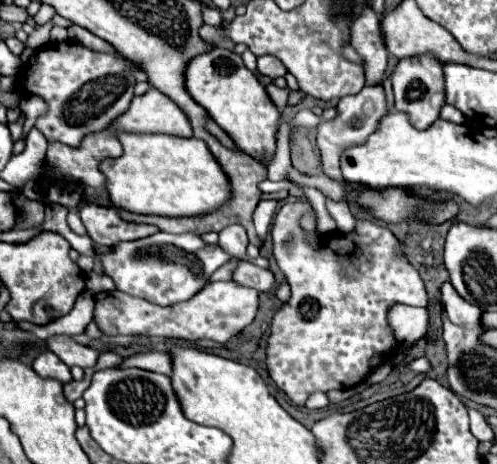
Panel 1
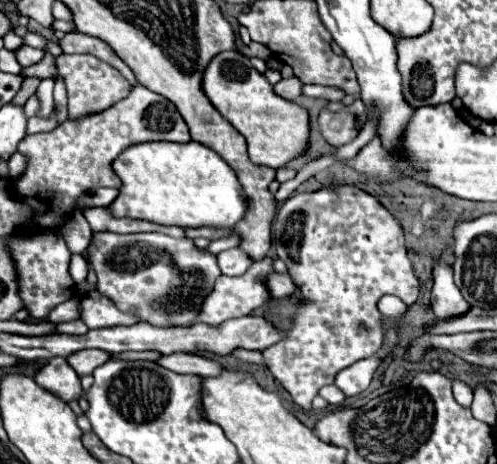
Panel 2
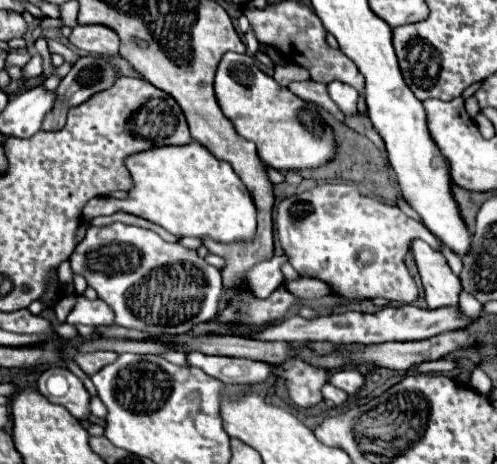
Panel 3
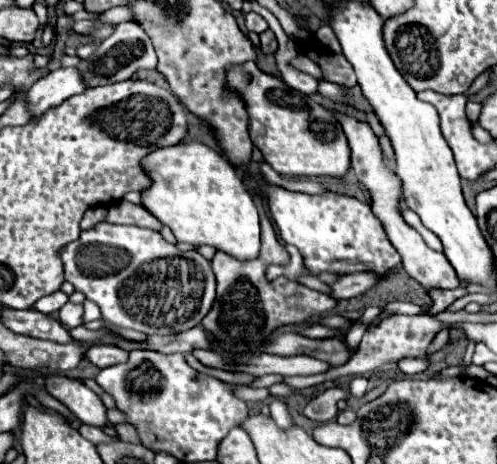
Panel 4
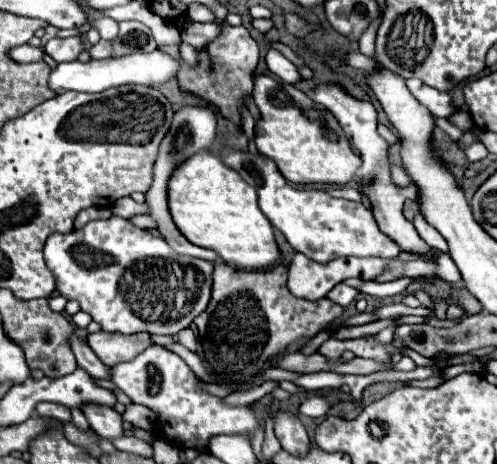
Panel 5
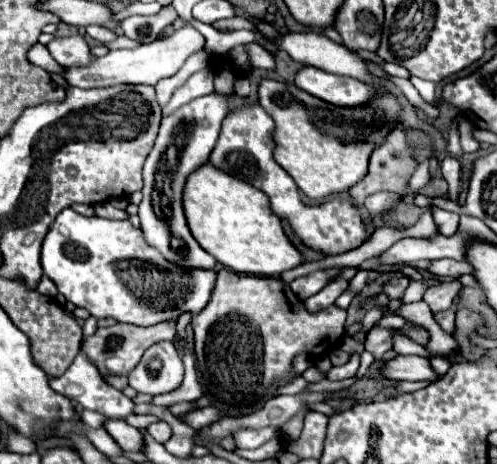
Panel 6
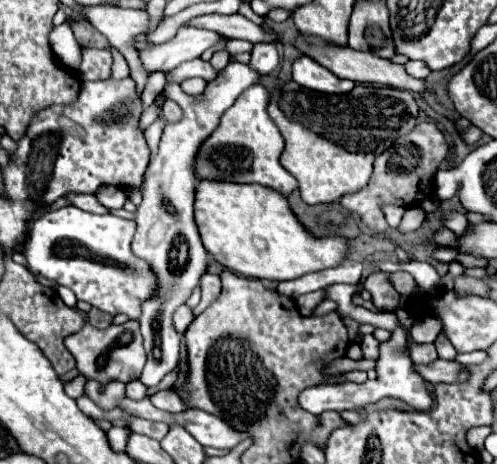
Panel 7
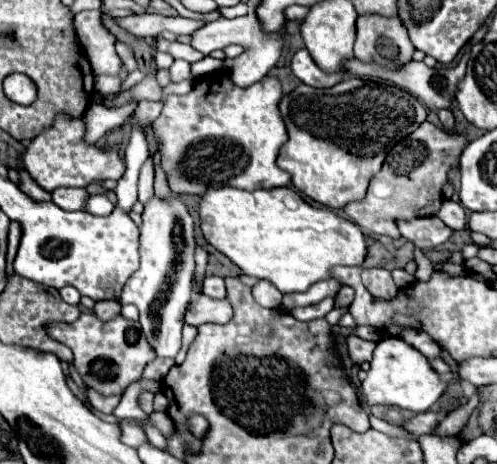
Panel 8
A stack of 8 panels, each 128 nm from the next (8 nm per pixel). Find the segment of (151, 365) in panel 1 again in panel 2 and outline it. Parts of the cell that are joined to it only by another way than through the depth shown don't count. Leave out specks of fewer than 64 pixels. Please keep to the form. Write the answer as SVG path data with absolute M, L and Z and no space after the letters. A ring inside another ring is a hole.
M170 354L170 356L162 356L158 364L178 374L198 374L204 378L212 378L224 372L224 366L220 362L198 354Z

